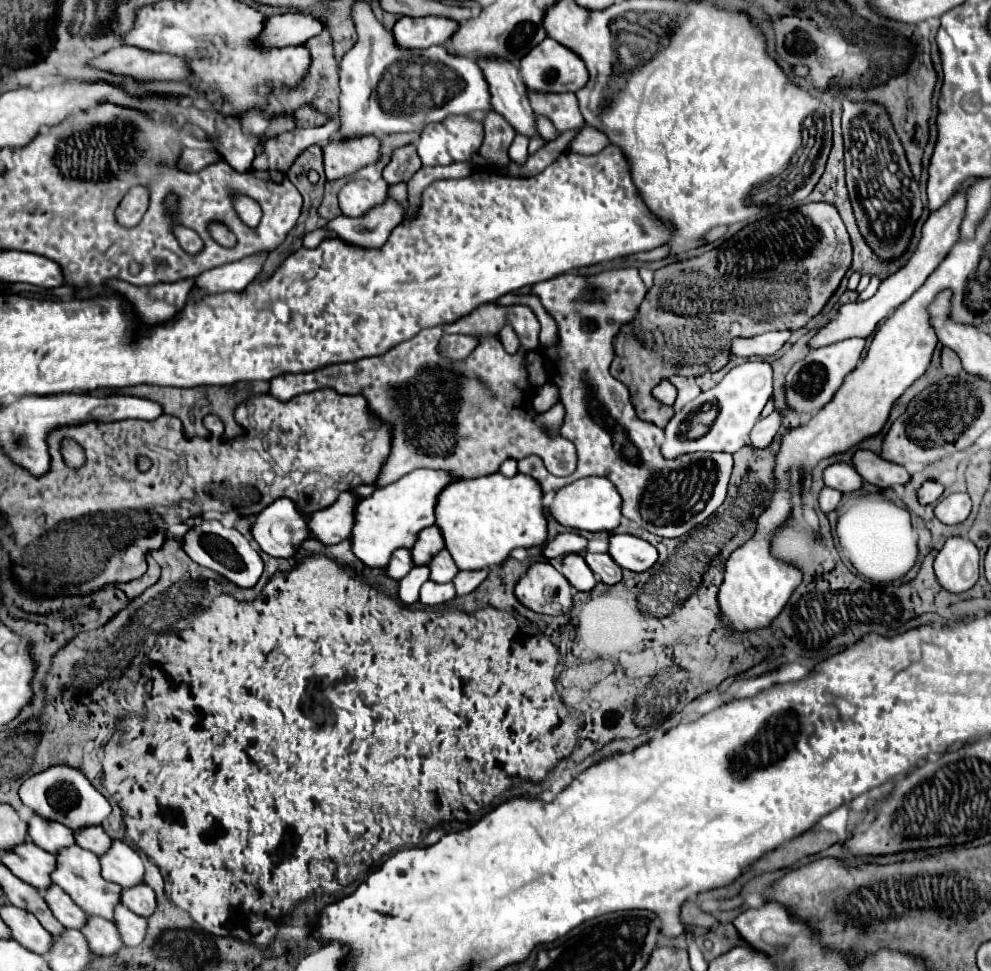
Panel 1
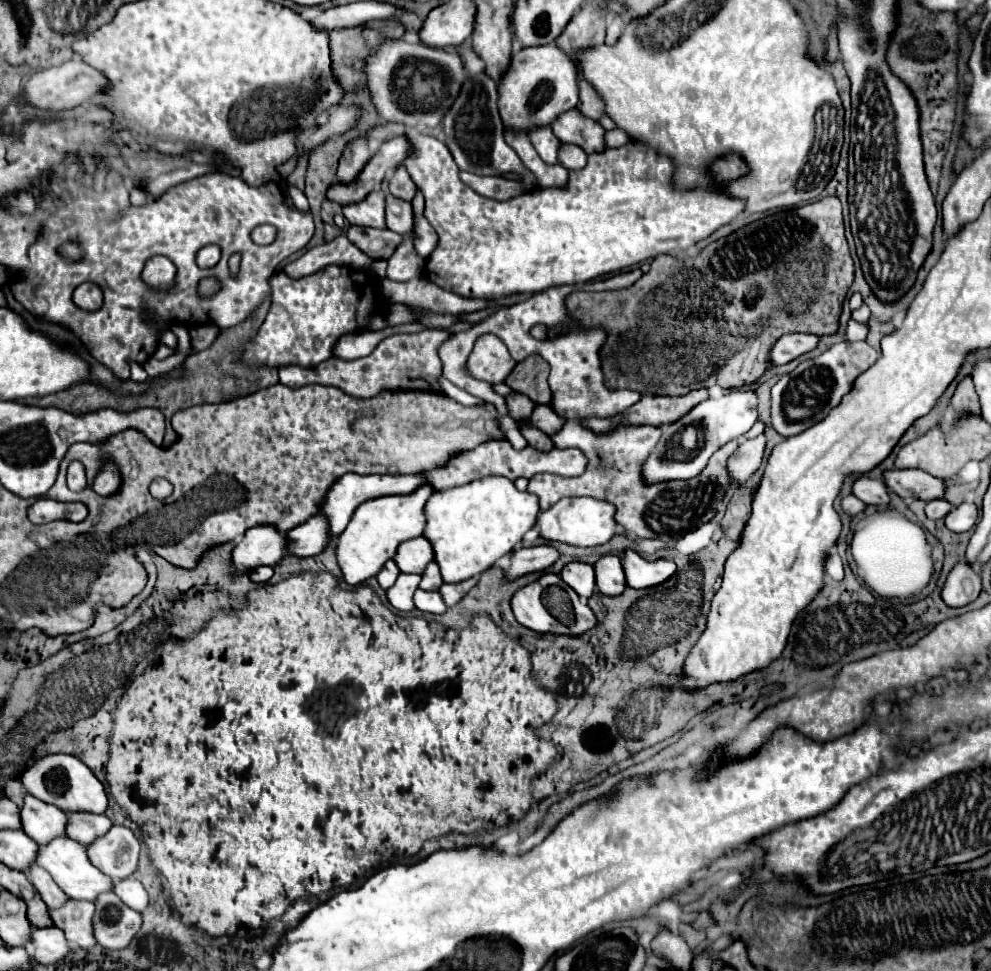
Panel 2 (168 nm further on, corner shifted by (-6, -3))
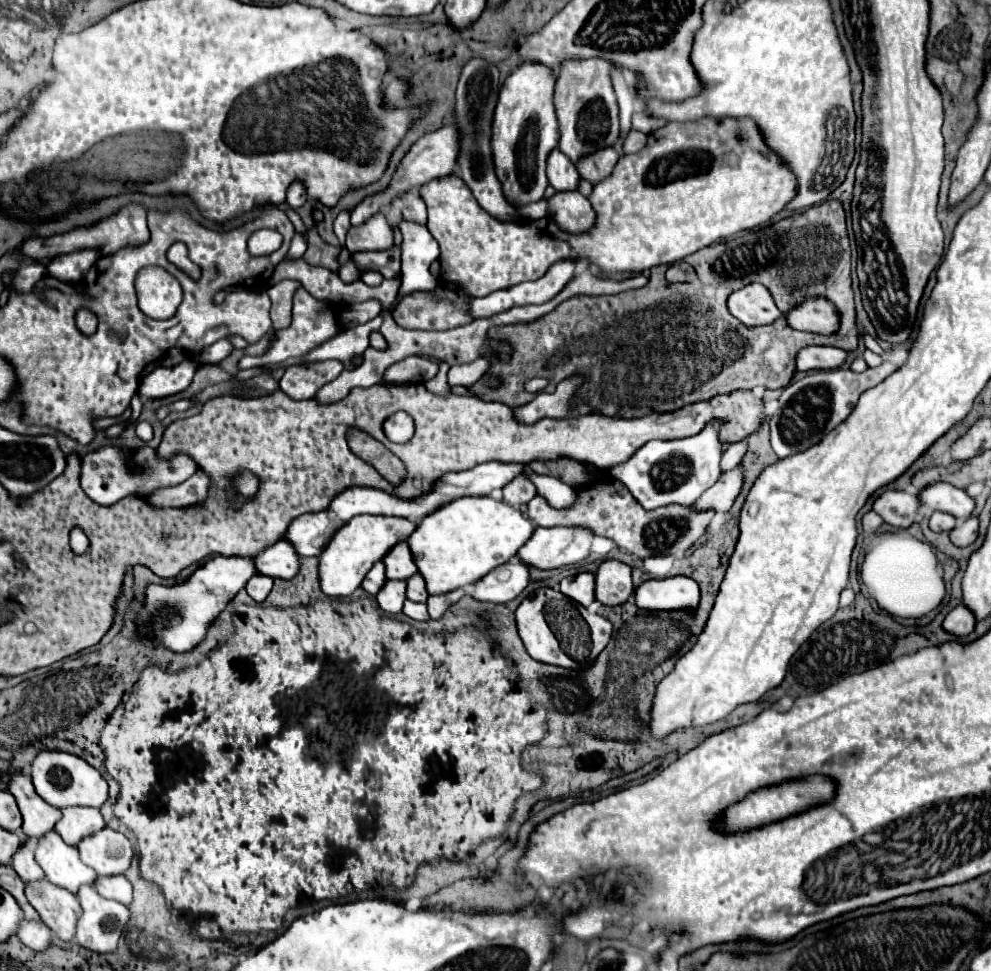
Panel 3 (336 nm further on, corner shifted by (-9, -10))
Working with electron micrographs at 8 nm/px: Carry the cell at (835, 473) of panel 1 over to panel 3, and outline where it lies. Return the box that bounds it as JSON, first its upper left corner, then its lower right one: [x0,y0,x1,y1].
[872,491,920,529]

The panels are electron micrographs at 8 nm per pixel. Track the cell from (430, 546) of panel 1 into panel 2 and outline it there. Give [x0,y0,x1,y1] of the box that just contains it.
[393,536,433,574]

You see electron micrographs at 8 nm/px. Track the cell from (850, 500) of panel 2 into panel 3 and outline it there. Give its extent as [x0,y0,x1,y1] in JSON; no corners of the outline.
[862,511,884,533]

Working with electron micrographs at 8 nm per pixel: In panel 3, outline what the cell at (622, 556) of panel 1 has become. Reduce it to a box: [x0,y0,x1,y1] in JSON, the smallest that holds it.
[636,575,700,609]

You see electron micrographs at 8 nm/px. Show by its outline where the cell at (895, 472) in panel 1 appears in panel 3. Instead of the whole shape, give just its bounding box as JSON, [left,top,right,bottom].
[918,481,974,519]

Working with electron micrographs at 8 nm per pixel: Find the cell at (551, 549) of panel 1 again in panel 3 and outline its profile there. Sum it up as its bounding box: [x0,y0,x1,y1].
[470,563,530,603]

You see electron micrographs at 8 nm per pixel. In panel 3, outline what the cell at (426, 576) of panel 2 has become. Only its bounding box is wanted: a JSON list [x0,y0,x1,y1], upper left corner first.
[406,573,428,603]

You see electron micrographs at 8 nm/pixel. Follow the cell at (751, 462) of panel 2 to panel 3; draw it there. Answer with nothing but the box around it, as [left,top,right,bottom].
[694,465,744,511]

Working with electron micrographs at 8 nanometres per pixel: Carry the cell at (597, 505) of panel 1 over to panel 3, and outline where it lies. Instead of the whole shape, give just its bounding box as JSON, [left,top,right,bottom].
[518,525,596,569]

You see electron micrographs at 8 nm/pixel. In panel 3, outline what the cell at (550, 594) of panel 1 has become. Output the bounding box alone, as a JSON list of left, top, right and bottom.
[516,587,612,669]

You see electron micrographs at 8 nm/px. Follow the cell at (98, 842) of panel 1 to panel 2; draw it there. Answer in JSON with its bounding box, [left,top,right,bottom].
[65,812,111,846]

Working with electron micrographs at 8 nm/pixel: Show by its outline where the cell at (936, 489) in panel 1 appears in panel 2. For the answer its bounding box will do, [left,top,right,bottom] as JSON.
[925,500,951,520]

